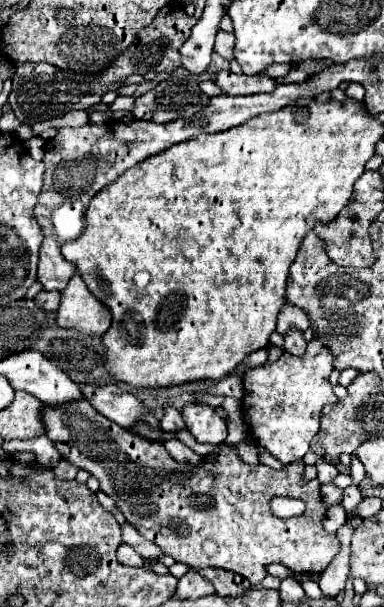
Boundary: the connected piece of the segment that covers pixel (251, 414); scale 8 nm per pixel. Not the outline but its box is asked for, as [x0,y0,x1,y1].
[242,338,338,464]

